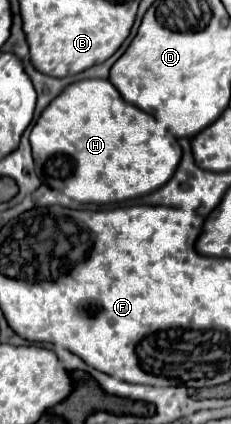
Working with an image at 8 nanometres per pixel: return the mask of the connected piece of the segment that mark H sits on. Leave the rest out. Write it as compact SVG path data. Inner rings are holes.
M109 80L69 84L31 130L39 178L81 204L115 204L145 196L169 180L181 160L181 146L163 122L123 100Z

